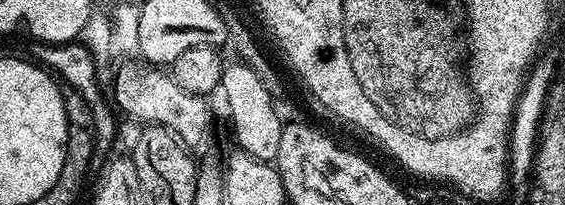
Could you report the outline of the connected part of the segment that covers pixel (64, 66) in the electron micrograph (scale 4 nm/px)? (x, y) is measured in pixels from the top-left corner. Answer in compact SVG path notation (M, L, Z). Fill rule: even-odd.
M78 40L68 41L66 43L39 43L34 46L36 48L36 55L34 54L34 56L38 58L68 90L70 90L69 88L75 89L76 95L87 104L87 109L91 112L92 122L90 121L90 124L93 126L93 136L95 138L95 150L93 151L91 167L92 170L99 171L113 153L111 148L115 145L116 110L113 108L108 94L106 97L106 95L103 94L102 87L99 86L99 69L95 66L94 55L91 54L85 46L79 44L80 42Z

